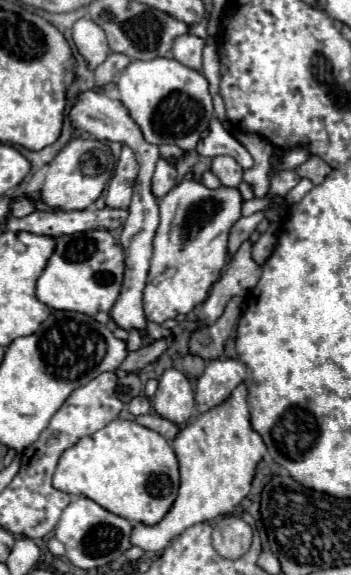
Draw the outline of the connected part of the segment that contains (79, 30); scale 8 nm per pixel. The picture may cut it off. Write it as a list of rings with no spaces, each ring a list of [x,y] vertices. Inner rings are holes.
[[[80,18],[74,24],[72,38],[78,52],[88,60],[90,68],[96,68],[98,64],[102,64],[110,54],[106,32],[90,18]]]

